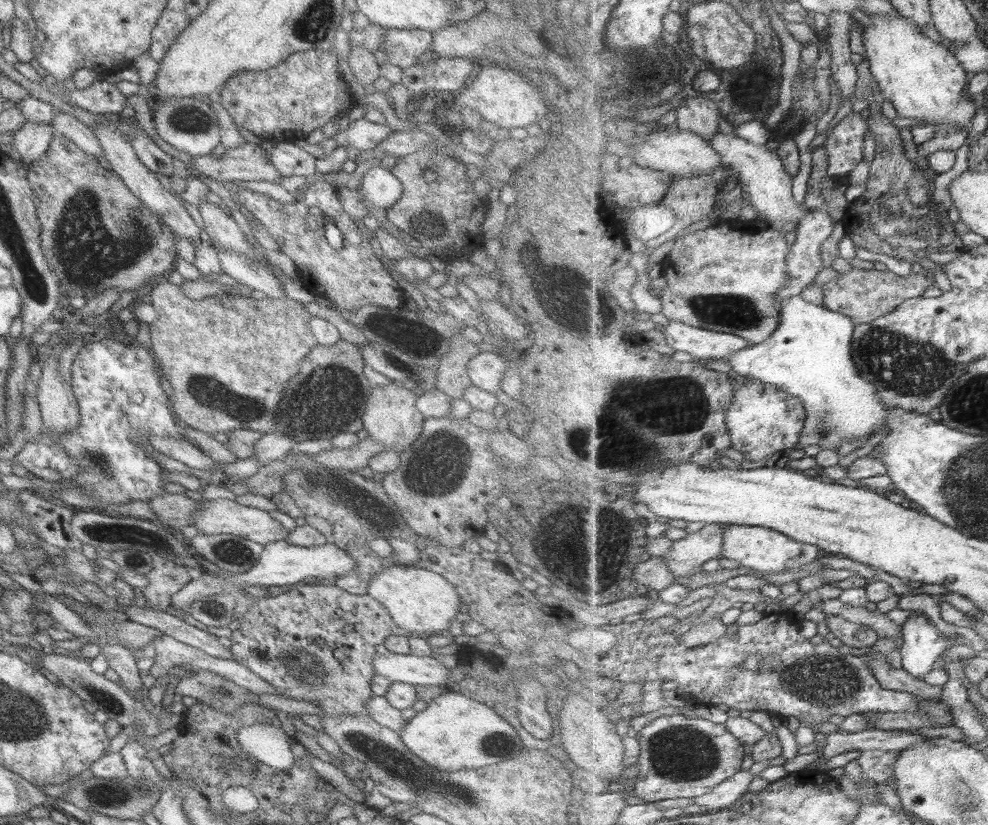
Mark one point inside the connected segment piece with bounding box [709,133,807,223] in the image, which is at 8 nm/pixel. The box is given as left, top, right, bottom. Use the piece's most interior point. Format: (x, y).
(761, 173)

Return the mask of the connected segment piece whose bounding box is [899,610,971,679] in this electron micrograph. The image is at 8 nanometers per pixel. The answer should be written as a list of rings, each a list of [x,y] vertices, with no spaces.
[[[911,611],[902,625],[903,644],[899,649],[902,668],[916,678],[925,678],[943,652],[953,644],[969,647],[970,640],[959,637],[948,638],[940,634],[922,611]]]

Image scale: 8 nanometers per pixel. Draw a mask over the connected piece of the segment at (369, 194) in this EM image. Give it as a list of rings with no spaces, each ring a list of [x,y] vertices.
[[[374,165],[363,173],[358,191],[368,206],[376,206],[385,212],[400,199],[402,190],[401,183],[388,169]]]

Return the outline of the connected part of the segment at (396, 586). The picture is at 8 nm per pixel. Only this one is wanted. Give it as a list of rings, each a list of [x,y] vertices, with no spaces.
[[[386,562],[383,571],[369,581],[366,593],[385,608],[399,628],[413,635],[431,636],[448,630],[459,612],[460,600],[453,586],[441,576],[415,565]]]

